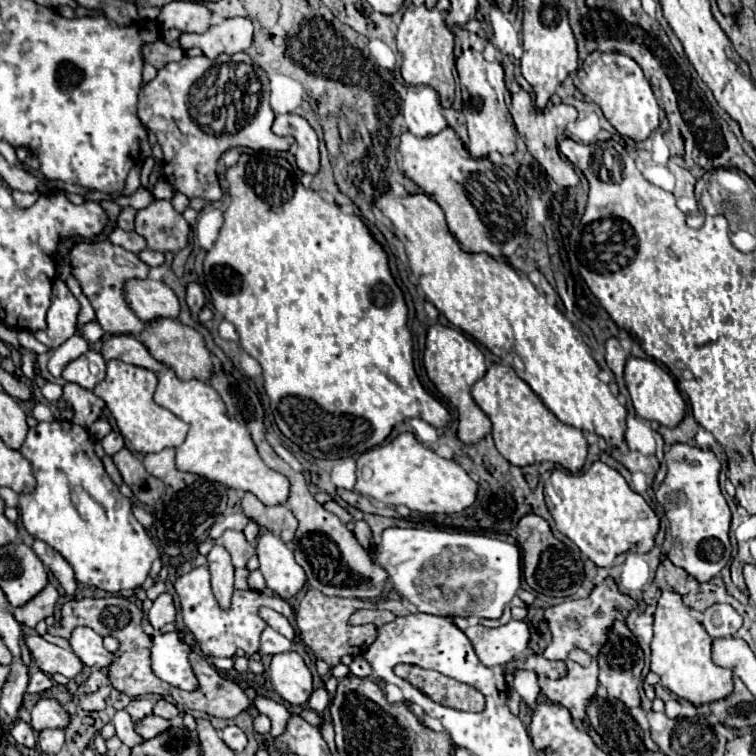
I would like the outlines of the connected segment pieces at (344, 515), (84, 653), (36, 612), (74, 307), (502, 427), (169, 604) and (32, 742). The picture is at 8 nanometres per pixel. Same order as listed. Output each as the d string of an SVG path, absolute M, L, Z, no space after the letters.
M330 500L330 502L326 502L324 504L324 508L328 510L328 512L332 512L332 514L336 514L344 524L348 524L348 522L352 522L352 516L342 508L342 506L338 506L334 500Z
M78 626L72 630L70 646L74 654L90 668L106 668L114 660L114 654L110 654L102 646L102 636L86 626Z
M48 584L48 586L46 586L36 598L32 598L26 606L14 608L12 614L14 614L14 618L16 618L20 624L24 624L24 626L28 626L28 628L34 628L40 620L46 620L48 616L54 614L54 608L56 608L58 598L60 598L58 590L56 590L52 584Z
M56 278L52 288L52 306L48 310L48 328L36 332L36 338L48 348L58 348L74 334L78 312L80 312L80 302L68 290L66 282Z
M490 366L486 376L472 386L472 398L490 418L494 444L510 464L528 466L550 460L570 470L572 474L582 470L588 454L588 442L582 430L560 422L534 394L534 390L516 376L516 372L510 366Z
M164 592L164 594L160 594L160 596L154 600L152 608L148 610L148 622L152 624L154 630L158 630L158 628L162 628L164 624L174 622L174 620L176 620L176 608L174 608L172 596L170 596L168 592Z
M22 720L14 722L14 726L12 726L12 736L14 736L14 740L16 740L18 744L22 744L22 746L26 746L26 748L30 748L30 750L36 748L36 736L34 736L34 730L30 728L30 724L26 724L26 722L22 722Z

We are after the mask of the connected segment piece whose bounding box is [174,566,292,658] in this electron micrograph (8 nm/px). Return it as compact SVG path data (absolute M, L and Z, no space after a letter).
M198 566L192 572L180 576L174 582L174 590L180 596L180 608L182 608L184 624L194 634L200 650L206 656L214 654L220 658L232 658L236 654L236 650L244 650L246 654L258 652L260 632L266 628L266 622L258 616L260 608L272 608L272 610L284 614L286 618L292 616L292 608L286 600L282 600L280 596L256 592L256 590L236 590L232 596L232 606L228 610L222 610L218 606L214 594L212 594L210 572L206 566Z

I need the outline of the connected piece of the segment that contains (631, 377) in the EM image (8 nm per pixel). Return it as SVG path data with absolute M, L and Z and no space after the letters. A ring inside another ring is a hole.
M628 358L626 362L626 370L624 370L624 380L626 380L626 388L630 392L630 398L634 402L634 408L638 412L638 416L642 416L644 420L656 420L662 426L674 428L682 418L684 418L684 398L678 392L678 386L674 376L660 364L656 364L654 360L644 360L644 358Z

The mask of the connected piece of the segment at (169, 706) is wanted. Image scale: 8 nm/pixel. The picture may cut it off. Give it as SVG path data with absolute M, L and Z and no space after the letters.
M160 698L160 700L156 702L156 706L154 706L154 714L158 714L158 716L162 716L162 718L170 720L170 718L178 716L178 708L176 708L172 702L168 702L168 700Z

